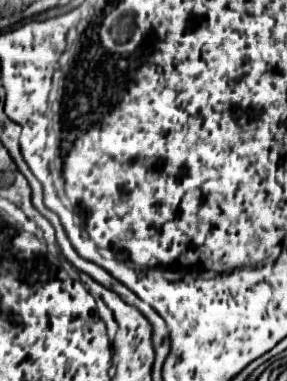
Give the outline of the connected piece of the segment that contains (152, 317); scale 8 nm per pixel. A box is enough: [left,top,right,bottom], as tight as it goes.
[140,302,170,358]

